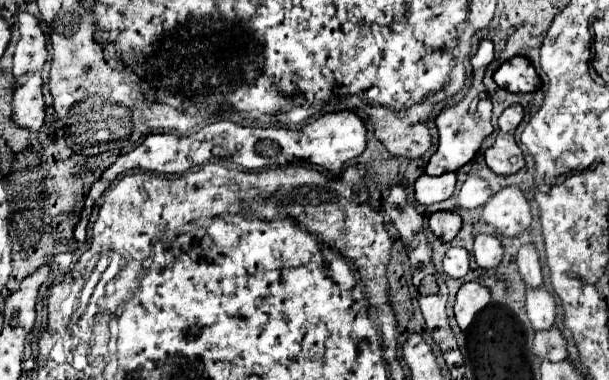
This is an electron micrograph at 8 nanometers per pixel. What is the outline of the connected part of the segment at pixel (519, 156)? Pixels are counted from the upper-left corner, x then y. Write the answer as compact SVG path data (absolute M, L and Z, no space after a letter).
M509 106L499 118L499 134L495 144L485 152L485 162L495 174L515 174L525 166L523 152L515 142L515 130L523 120L523 106Z

